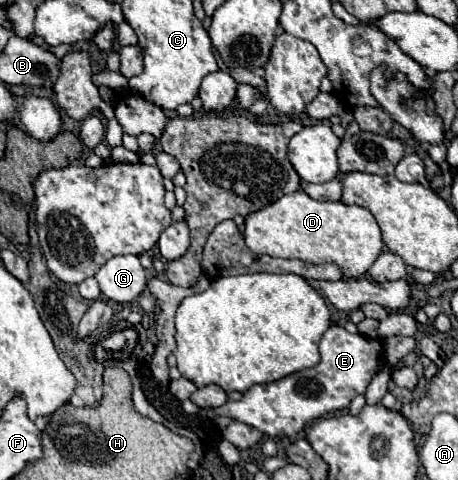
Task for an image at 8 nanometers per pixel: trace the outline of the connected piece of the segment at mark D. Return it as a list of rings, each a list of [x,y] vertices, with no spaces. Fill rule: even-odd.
[[[305,190],[279,198],[245,218],[245,244],[257,254],[277,258],[299,258],[311,264],[335,262],[347,278],[363,276],[383,250],[381,230],[373,214],[361,206],[343,202],[319,202]]]

